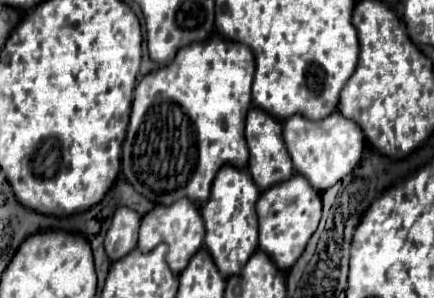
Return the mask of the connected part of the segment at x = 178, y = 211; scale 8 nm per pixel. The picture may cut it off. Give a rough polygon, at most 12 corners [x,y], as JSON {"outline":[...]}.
{"outline":[[190,200],[156,206],[142,218],[138,250],[168,244],[180,274],[204,244],[204,224]]}

